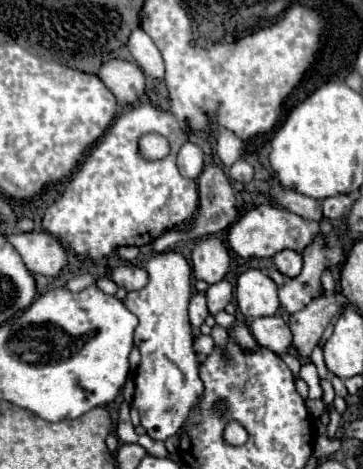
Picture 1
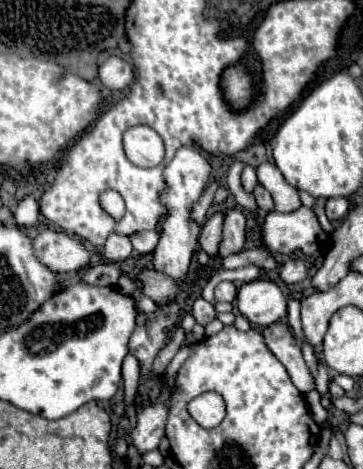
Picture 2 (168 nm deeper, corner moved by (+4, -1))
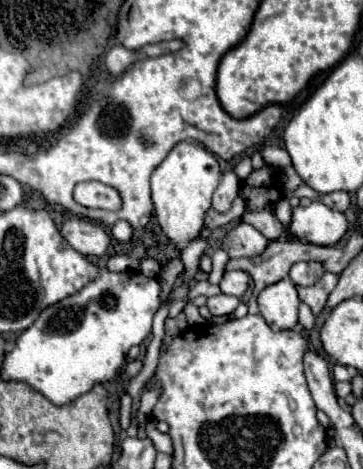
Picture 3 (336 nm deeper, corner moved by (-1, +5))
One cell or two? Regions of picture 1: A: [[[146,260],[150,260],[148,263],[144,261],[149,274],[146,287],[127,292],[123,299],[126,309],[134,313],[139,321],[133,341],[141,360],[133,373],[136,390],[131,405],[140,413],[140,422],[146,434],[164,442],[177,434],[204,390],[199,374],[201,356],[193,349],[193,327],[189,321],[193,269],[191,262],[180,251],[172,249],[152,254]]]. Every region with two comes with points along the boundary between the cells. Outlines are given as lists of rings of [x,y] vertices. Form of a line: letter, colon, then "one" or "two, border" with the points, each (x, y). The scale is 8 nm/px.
A: one

